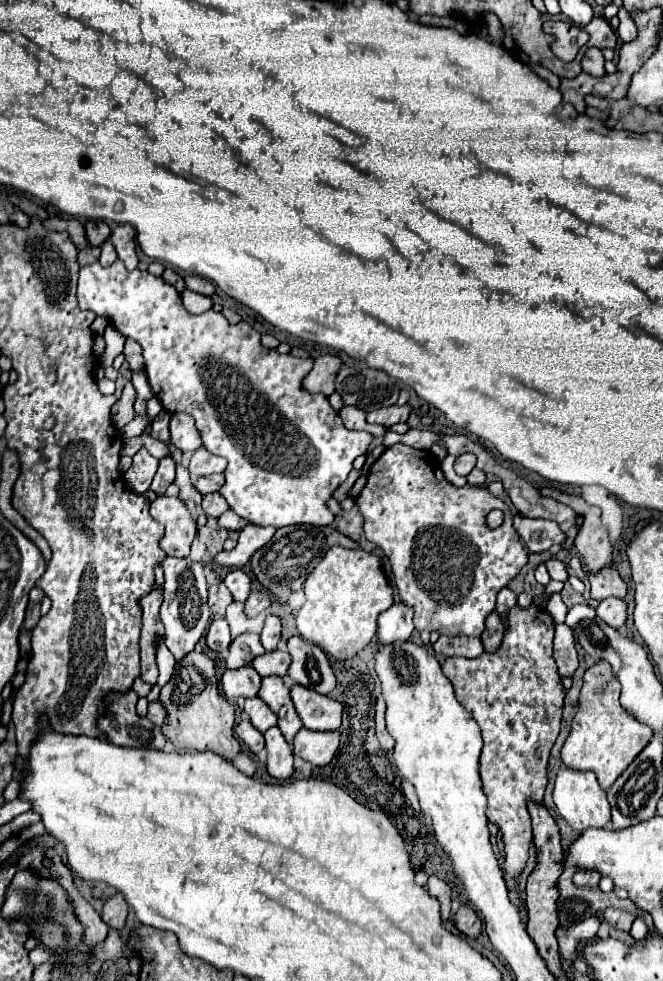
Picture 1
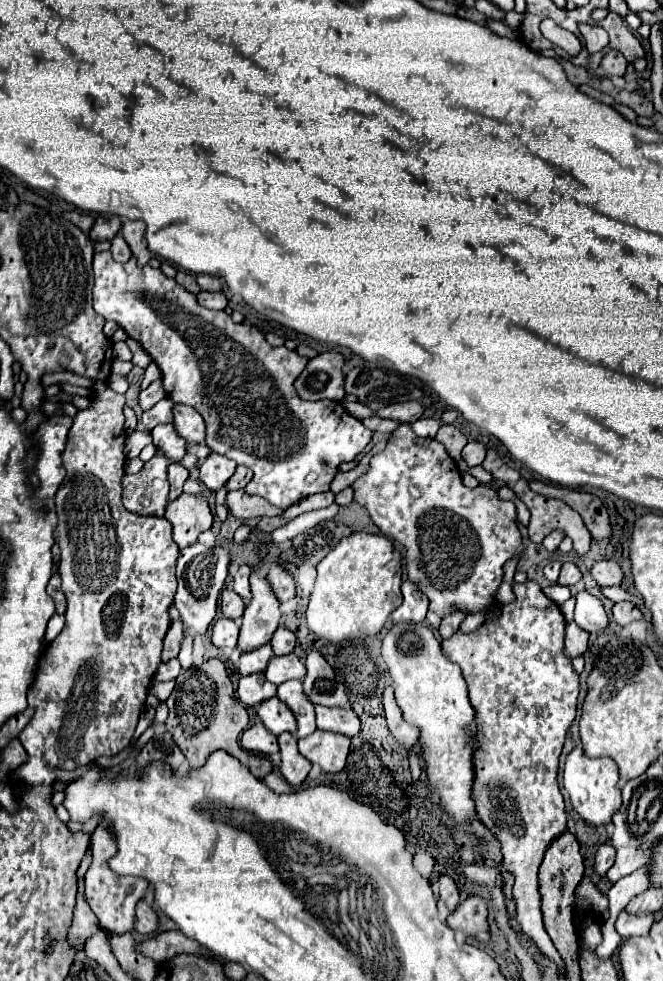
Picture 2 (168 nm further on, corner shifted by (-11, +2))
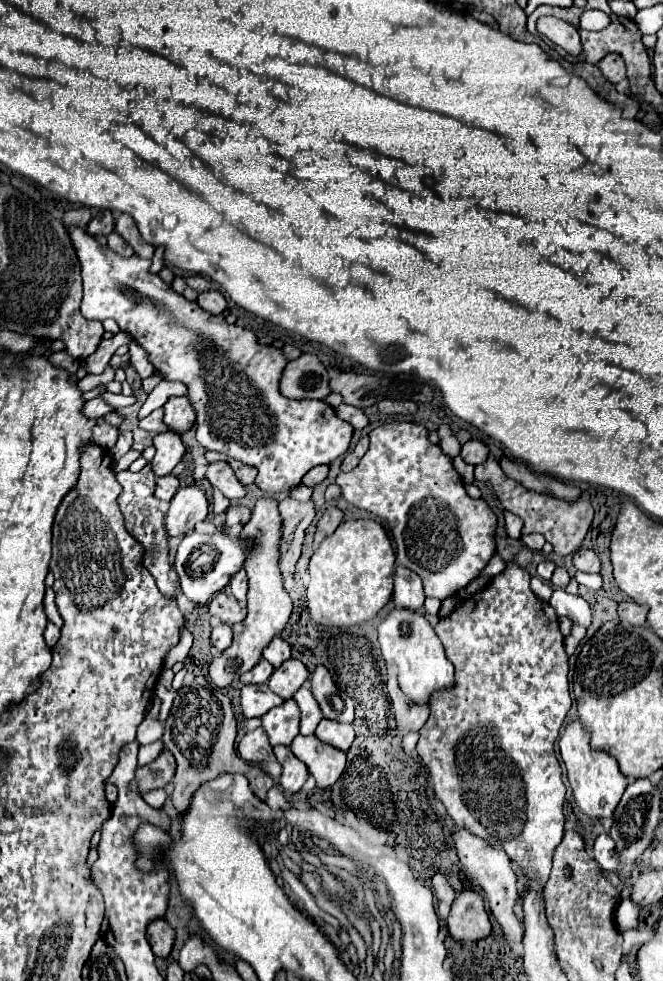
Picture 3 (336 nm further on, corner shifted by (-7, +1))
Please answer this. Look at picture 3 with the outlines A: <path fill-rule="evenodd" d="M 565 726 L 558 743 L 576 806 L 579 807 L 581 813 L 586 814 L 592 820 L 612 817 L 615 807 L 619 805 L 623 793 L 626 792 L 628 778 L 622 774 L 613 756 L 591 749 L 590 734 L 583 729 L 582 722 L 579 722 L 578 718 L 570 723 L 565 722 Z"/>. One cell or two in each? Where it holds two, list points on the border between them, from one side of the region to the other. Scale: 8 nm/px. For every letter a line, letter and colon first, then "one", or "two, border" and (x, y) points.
A: one

